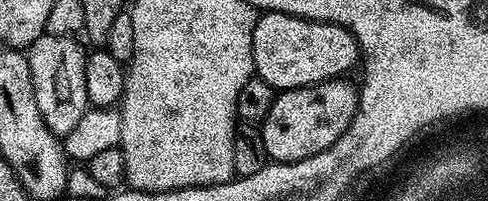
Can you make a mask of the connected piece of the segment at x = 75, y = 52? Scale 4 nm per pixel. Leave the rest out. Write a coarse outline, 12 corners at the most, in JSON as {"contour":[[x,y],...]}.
{"contour":[[44,32],[26,50],[41,119],[58,138],[89,108],[87,53]]}

